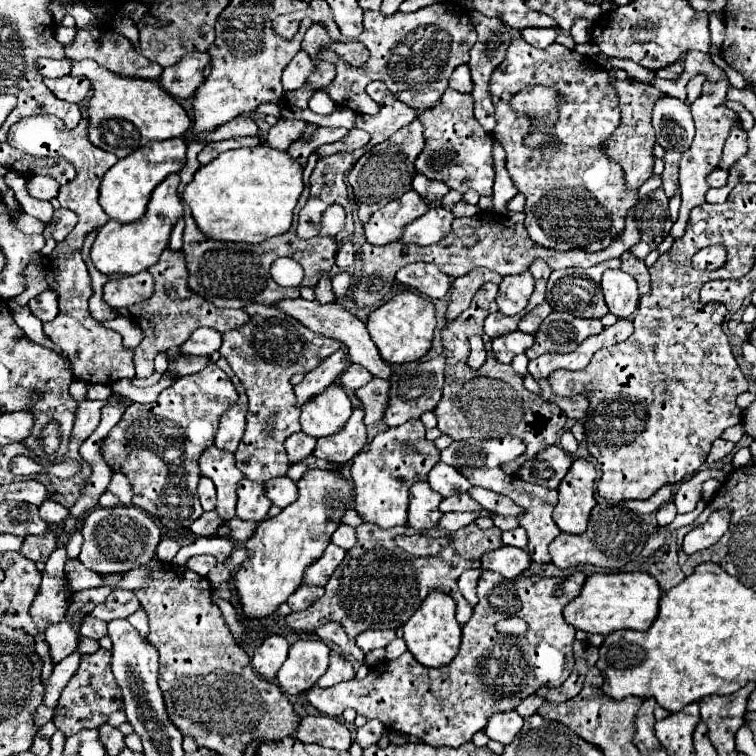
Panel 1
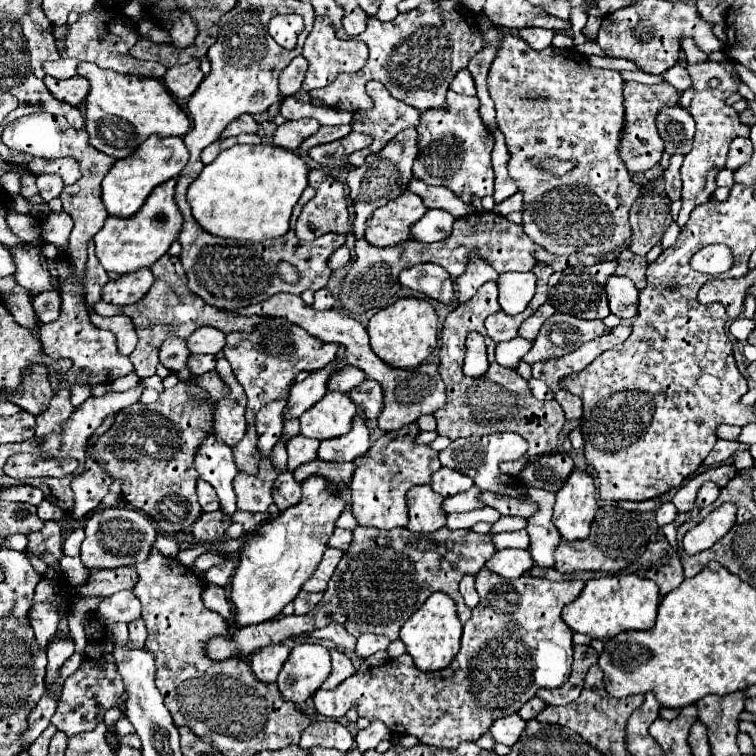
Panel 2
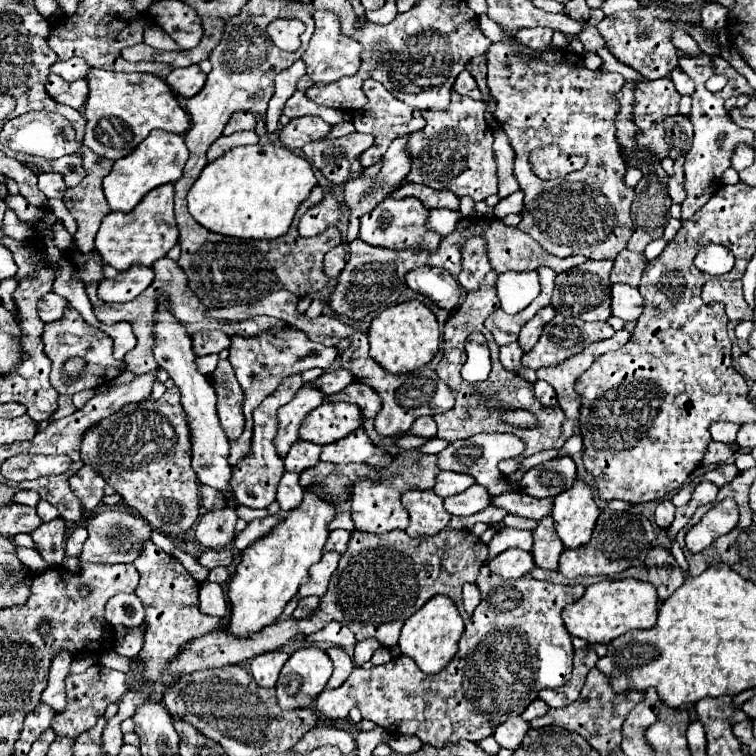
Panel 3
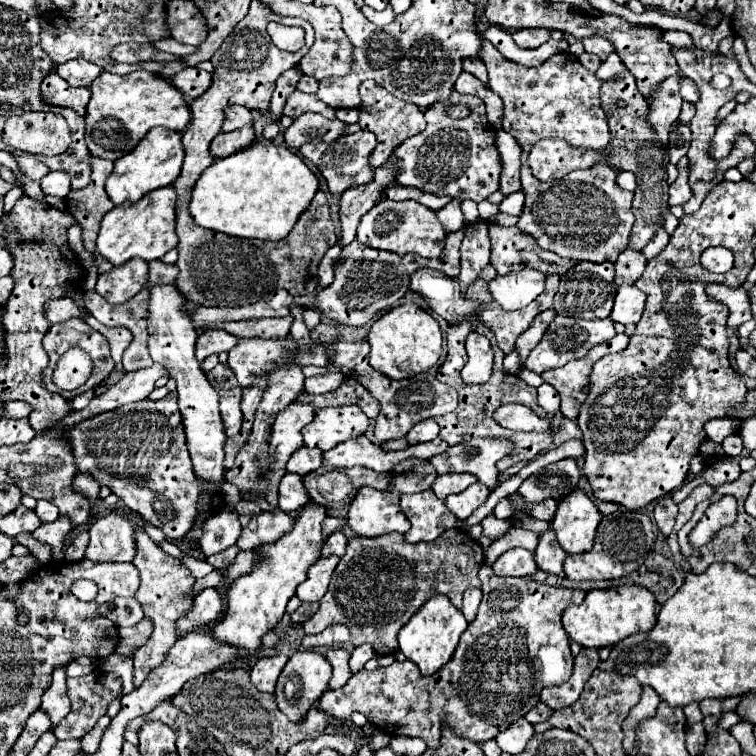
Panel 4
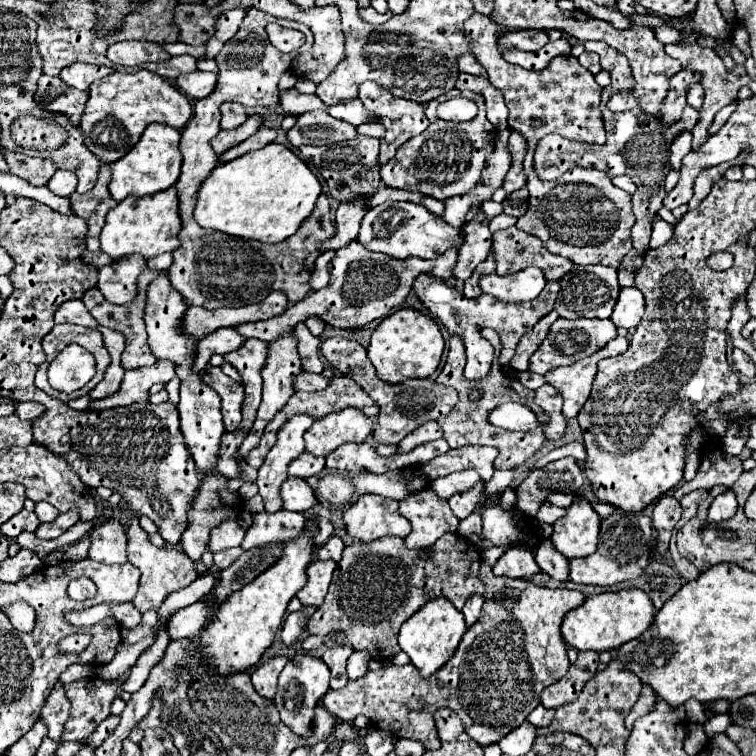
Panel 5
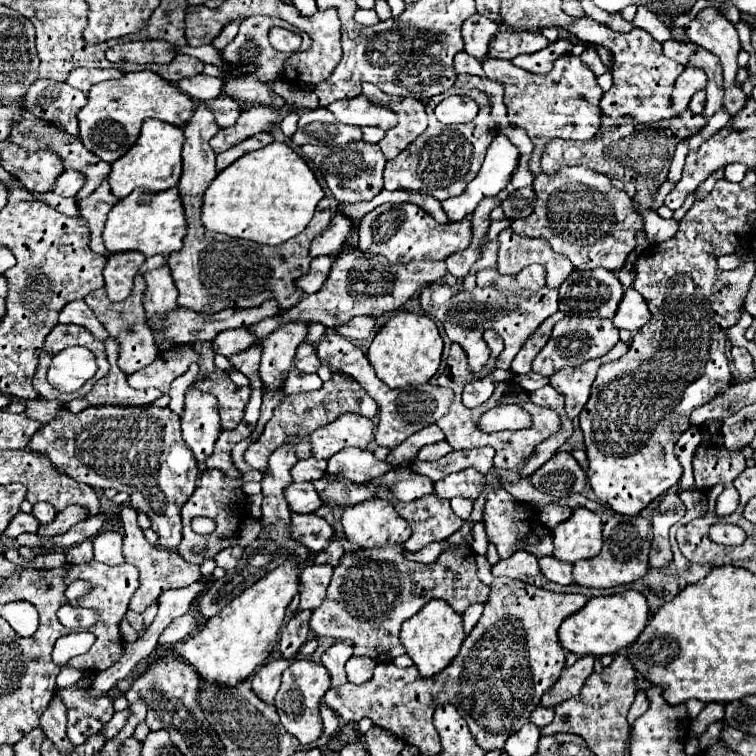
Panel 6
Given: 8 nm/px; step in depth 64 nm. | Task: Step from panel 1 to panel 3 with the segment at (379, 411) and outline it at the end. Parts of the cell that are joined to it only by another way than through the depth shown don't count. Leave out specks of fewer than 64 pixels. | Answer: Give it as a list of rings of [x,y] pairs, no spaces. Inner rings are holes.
[[[352,382],[342,392],[332,394],[332,396],[324,396],[324,402],[354,402],[366,418],[376,418],[380,406],[382,406],[376,392],[362,382]]]

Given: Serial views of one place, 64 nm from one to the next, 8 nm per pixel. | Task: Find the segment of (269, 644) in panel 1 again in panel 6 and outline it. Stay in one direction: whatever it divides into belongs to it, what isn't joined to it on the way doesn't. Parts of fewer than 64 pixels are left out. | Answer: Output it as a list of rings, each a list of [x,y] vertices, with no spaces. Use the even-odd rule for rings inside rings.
[[[284,658],[264,664],[252,678],[252,692],[266,704],[274,704],[274,696],[280,688],[280,676],[288,666],[290,662]]]

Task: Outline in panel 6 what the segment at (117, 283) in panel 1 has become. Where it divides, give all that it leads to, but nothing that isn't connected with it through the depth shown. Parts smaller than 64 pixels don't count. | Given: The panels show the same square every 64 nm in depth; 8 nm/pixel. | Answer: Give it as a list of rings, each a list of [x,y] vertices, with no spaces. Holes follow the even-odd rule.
[[[120,252],[108,256],[108,264],[104,268],[104,288],[112,302],[120,302],[130,296],[132,280],[144,262],[146,256],[140,252]]]

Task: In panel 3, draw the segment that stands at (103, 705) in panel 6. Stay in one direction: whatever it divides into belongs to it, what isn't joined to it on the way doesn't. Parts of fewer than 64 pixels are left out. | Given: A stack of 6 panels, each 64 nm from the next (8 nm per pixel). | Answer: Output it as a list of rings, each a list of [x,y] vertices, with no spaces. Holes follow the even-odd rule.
[[[90,668],[84,674],[70,674],[66,680],[66,690],[68,690],[68,708],[66,712],[62,712],[60,716],[54,716],[52,722],[52,730],[56,732],[56,736],[68,736],[68,738],[76,738],[82,732],[90,730],[96,720],[100,716],[104,716],[106,706],[112,702],[118,702],[120,696],[128,690],[124,686],[124,674],[116,672],[116,670],[100,670],[100,668]]]

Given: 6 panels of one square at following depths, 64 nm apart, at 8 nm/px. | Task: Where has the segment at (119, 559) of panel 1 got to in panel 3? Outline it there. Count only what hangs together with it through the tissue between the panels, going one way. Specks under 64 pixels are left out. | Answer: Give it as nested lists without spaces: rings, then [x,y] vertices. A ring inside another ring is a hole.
[[[106,510],[94,516],[88,522],[88,540],[84,544],[80,560],[96,562],[96,564],[120,564],[120,562],[134,562],[140,556],[140,544],[150,538],[152,528],[140,516],[132,516],[124,510]]]

